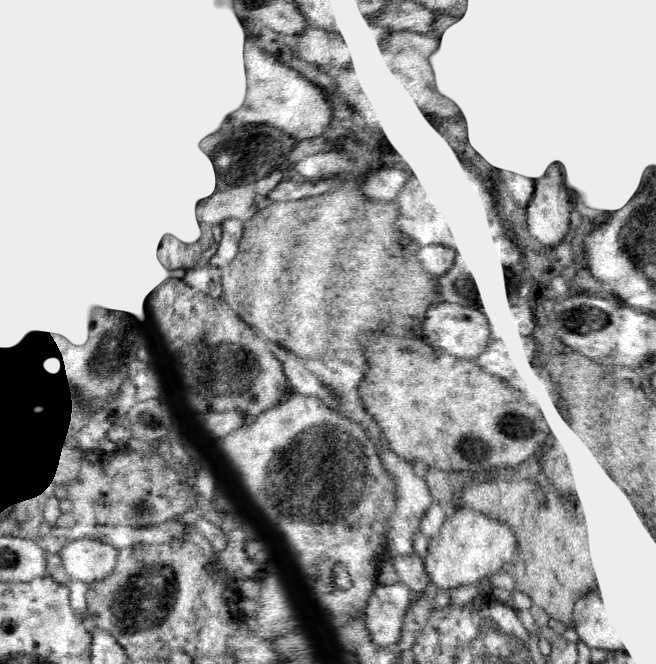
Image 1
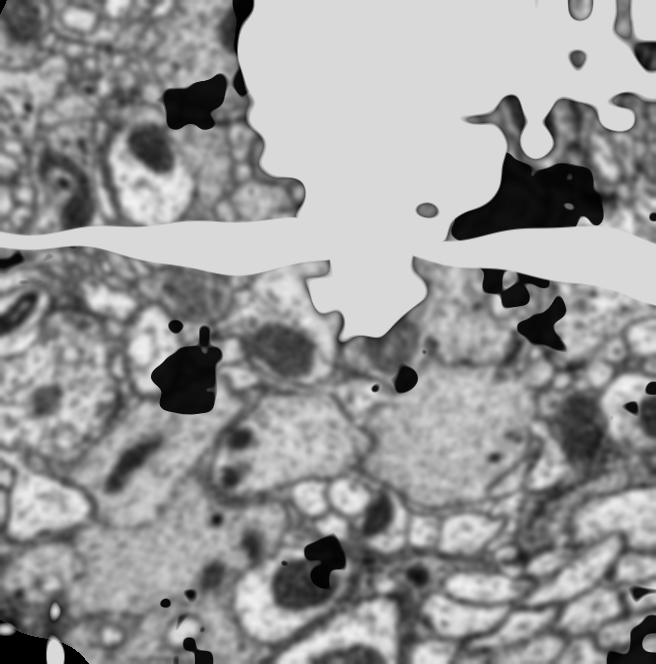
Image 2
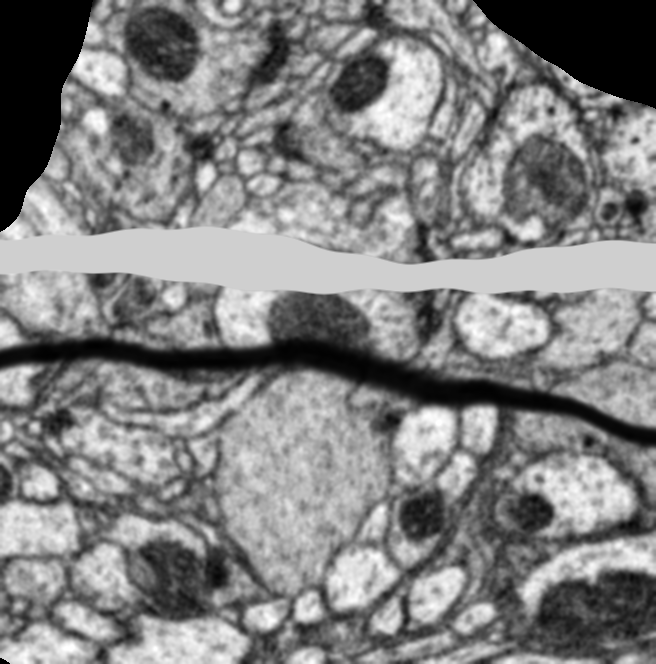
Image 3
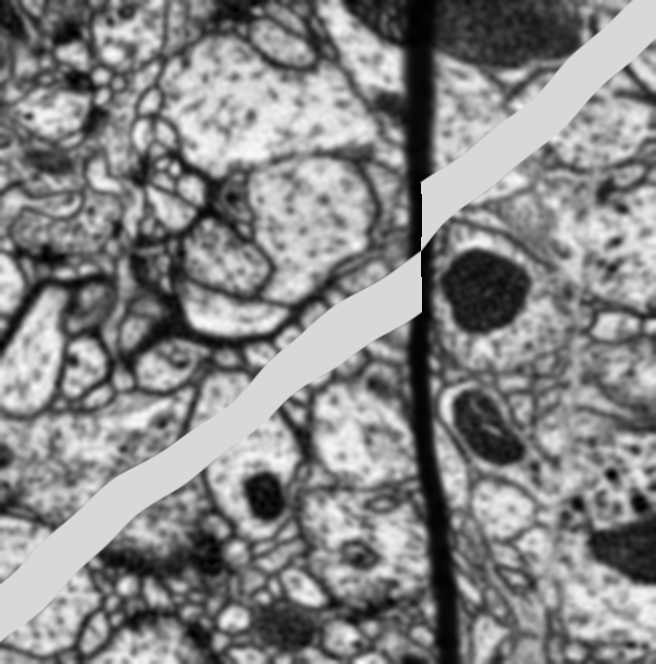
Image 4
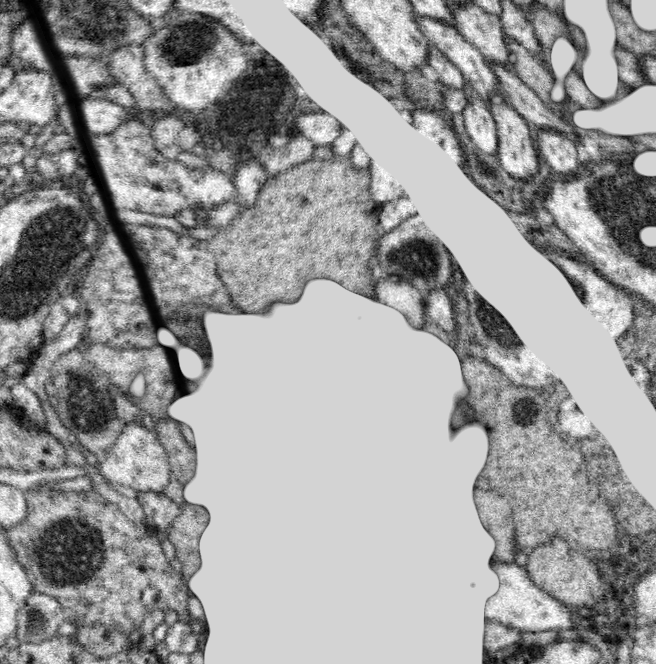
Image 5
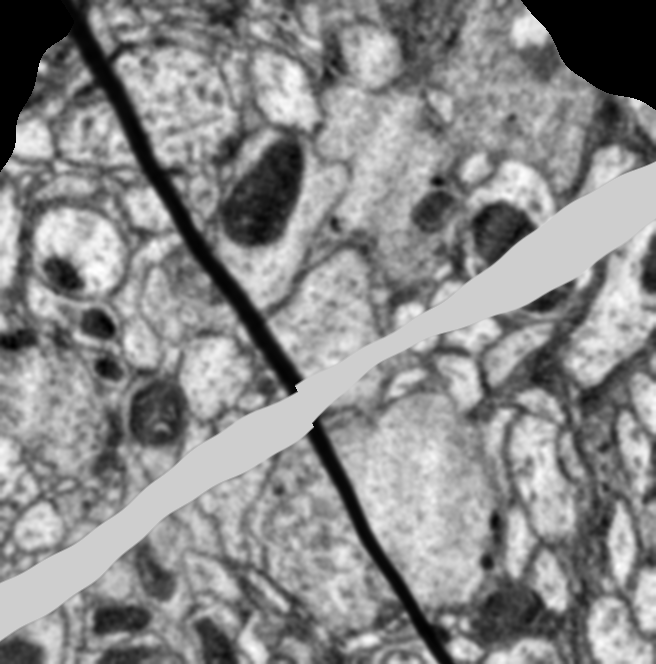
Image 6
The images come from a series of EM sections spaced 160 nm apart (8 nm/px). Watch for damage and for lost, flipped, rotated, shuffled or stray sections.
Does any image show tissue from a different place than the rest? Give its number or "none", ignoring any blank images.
4

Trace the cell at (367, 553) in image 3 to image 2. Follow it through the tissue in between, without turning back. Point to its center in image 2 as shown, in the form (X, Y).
(465, 533)

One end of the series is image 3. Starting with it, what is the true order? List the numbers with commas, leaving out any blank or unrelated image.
3, 1, 5, 2, 6

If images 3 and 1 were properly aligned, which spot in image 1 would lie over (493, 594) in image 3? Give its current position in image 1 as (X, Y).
(600, 253)

